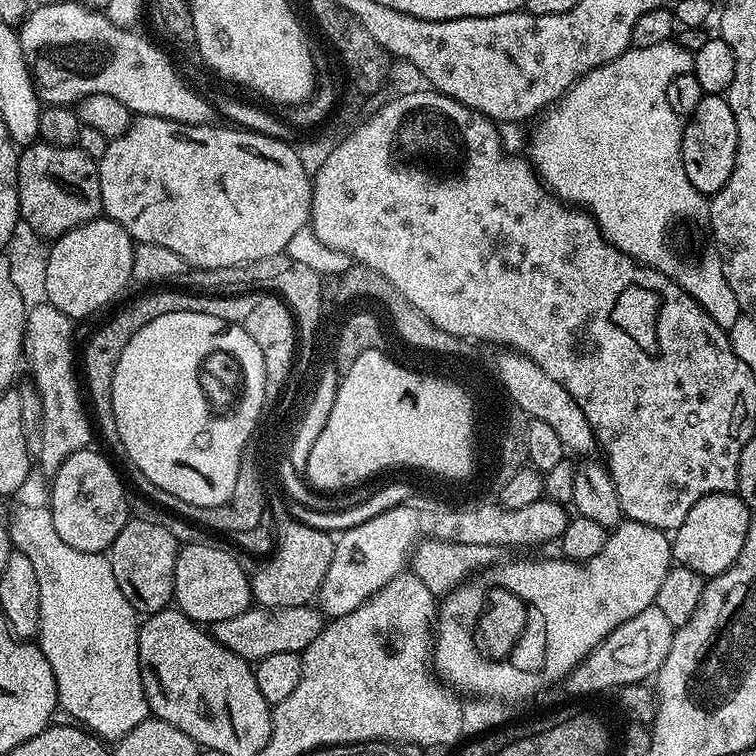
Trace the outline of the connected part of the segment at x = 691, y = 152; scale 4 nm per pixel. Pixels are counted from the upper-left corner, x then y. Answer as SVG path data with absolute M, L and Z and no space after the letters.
M705 94L698 102L698 110L687 117L682 134L682 162L686 166L686 178L692 185L705 194L715 194L726 186L730 174L736 165L738 150L738 130L734 122L734 110L730 110L723 95Z

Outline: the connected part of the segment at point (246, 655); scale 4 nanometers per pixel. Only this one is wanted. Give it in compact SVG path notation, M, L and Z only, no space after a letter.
M312 604L302 606L282 606L281 608L262 608L250 606L242 614L234 614L234 618L226 618L222 622L211 625L210 631L215 640L226 650L238 654L243 660L255 662L267 658L269 654L301 654L318 638L324 628L326 617L319 607Z

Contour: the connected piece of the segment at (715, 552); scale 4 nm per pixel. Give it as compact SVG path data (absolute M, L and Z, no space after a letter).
M736 492L706 494L706 498L698 498L698 502L690 506L690 514L686 514L682 526L674 529L671 537L673 561L679 567L694 570L705 578L722 574L736 561L738 554L742 554L753 519L748 503Z

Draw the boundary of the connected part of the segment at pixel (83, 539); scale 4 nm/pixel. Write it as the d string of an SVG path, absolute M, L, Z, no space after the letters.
M91 447L78 450L62 462L62 466L51 477L54 530L58 530L62 542L83 552L107 553L114 538L130 519L130 500L124 497L124 484L116 468L100 452Z

